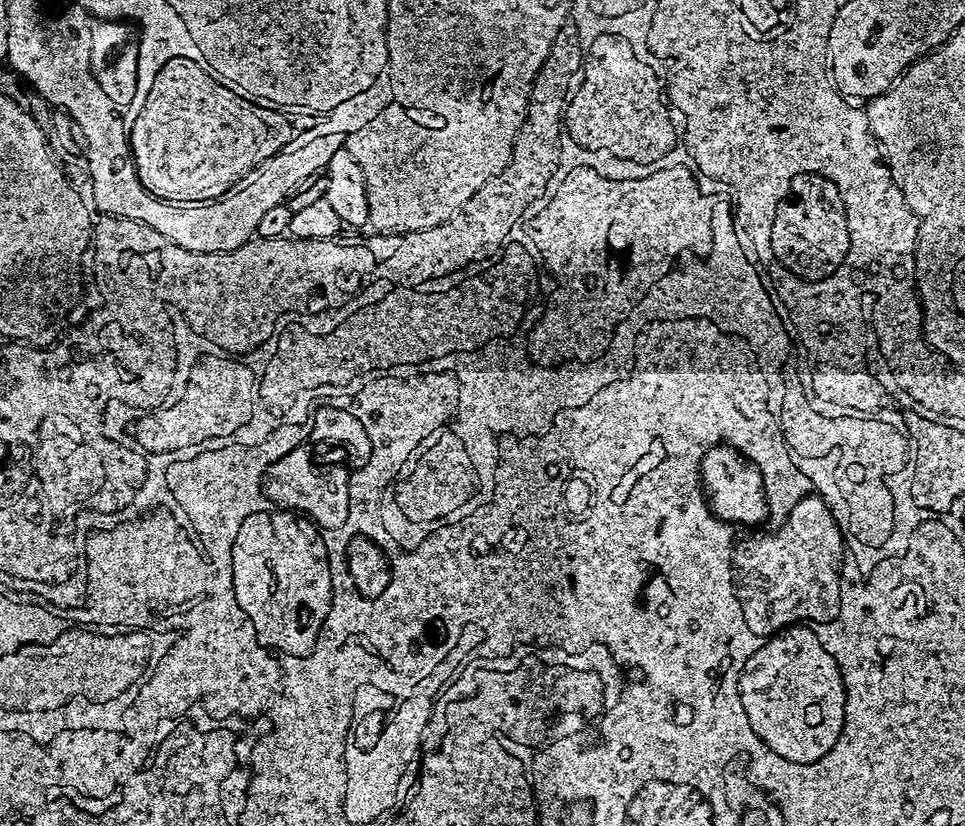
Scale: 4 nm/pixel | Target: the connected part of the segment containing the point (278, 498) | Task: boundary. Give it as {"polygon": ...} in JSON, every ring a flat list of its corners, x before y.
{"polygon":[[308,446,290,450,278,462,274,462,264,471,263,489,267,503,277,509,291,510,301,517,313,520,320,530,335,530,346,522,348,513,349,469,340,464,323,464,312,457]]}

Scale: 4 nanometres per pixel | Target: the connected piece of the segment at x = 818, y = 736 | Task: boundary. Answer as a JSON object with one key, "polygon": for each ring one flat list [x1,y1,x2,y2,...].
{"polygon":[[784,612,784,620,780,620,780,624,772,624,768,632,747,632,746,636,748,652,741,651,739,661,760,667,741,667,734,676,738,710,746,722,747,732,756,736,757,744,776,760,782,760,783,764,800,764,804,768,818,764,820,760,829,760,838,740,846,735,844,692,834,682,834,674,840,670,840,660,826,650,828,644,820,640,820,632,812,628,812,620,804,620,804,616,788,616,788,612]]}

